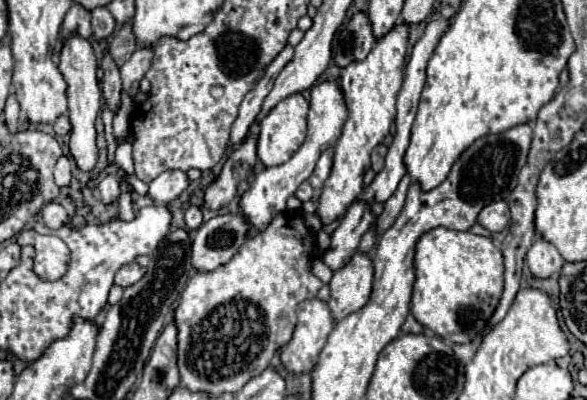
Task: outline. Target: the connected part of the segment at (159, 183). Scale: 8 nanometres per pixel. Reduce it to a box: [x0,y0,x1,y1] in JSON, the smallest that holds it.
[149,170,189,204]

